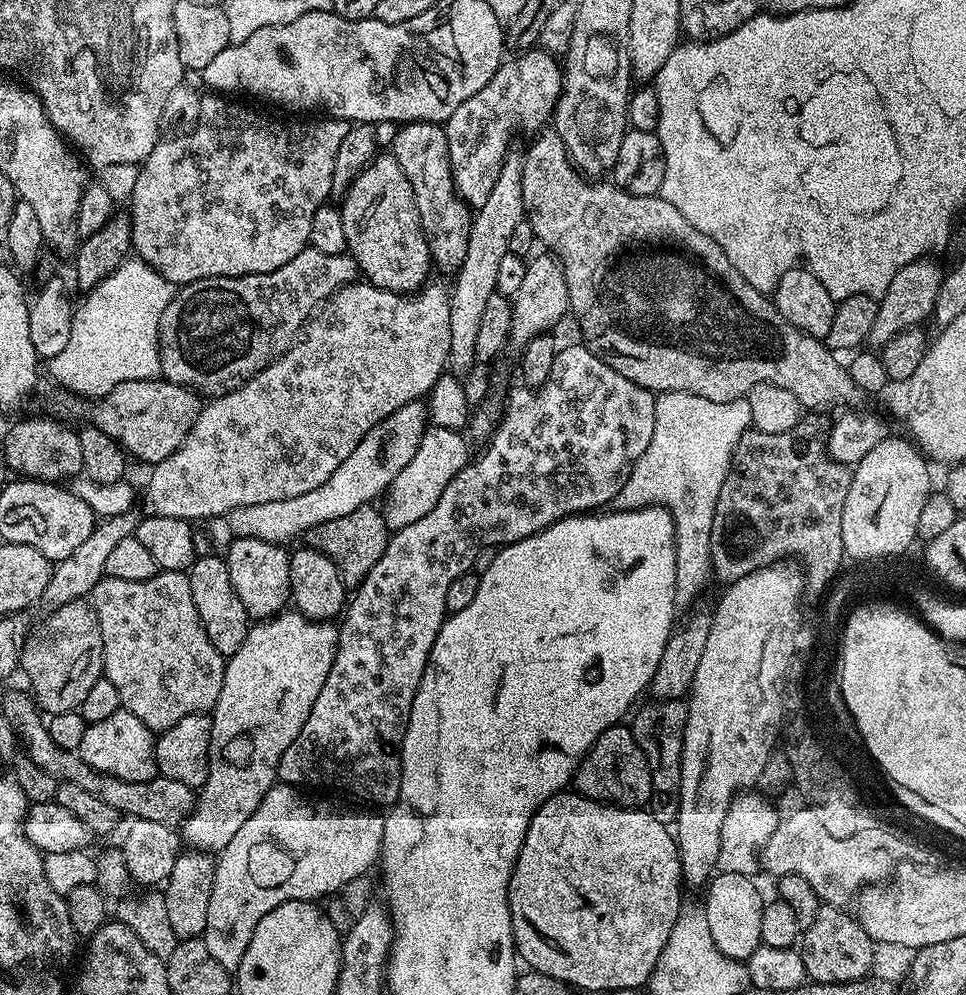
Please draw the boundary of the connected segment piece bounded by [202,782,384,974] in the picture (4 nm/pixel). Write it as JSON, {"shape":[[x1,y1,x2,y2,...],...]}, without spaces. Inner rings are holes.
{"shape":[[279,782,273,784,269,792,262,798,262,802,258,802,258,810,254,810,254,814,250,814,250,818,246,818,246,822,238,829,238,834,234,834,234,838,230,838,230,846,226,846,218,853,216,873,214,874,214,890,210,890,210,906,206,910,206,930,202,939,206,950,210,950,210,955,218,962,222,962,222,966,229,974,234,974,238,970,238,966,242,962,242,954,246,954,246,946,250,946,250,938,254,938,254,926,258,926,258,922,262,922,262,918,266,918,266,914,270,914,270,910,274,910,274,906,282,906,282,902,290,902,291,900,316,902,319,901,319,896,328,896,331,892,339,893,350,882,371,873,374,865,380,859,380,847,384,833,383,815,372,810,351,812,350,809,339,808,338,805,331,804,328,800,315,800,314,797,307,796,304,792,307,791,301,790,295,784,281,784]]}

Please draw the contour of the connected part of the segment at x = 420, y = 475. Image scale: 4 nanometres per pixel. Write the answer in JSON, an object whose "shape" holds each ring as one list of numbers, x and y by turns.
{"shape":[[428,427,424,432,422,442,418,442,418,454,398,474,390,489,392,501,386,507,386,516,393,525,409,524,422,514,426,514,434,506,445,484,454,478,469,463,468,444,460,437,461,433,455,428]]}

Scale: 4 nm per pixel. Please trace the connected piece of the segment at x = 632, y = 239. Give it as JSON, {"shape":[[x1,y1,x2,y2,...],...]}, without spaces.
{"shape":[[544,130,535,137,536,140,528,149,522,152,522,202,524,203,524,214,534,230,537,241,545,244,547,251,560,261,564,268,566,278,566,290,568,291,568,307,571,315,576,315,576,324,580,327,583,343,596,356,603,356,606,366,618,370,622,378,630,378,638,386,650,390,654,394,661,392,685,392,694,394,698,398,710,398,710,402,734,402,743,400,748,392,759,383,772,384,774,387,782,387,793,392,798,398,800,407,804,410,811,410,816,414,824,414,827,408,844,410,849,406,856,406,862,393,860,387,853,382,848,373,847,367,843,363,839,364,837,353,829,348,824,340,816,340,810,334,806,334,800,328,796,328,782,314,778,314,775,303,765,293,760,292,726,258,722,246,714,242,702,230,690,226,670,202,666,202,660,195,643,196,642,194,628,193,626,190,617,187,615,183,600,184,604,182,593,182,585,178,580,169,572,163,568,156,566,146,562,138,555,130]]}

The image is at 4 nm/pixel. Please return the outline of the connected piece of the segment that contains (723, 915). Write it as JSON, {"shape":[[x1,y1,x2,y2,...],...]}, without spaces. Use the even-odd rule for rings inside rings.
{"shape":[[717,871,703,893,702,911,710,926,710,937,718,950,734,961,747,962,750,954,761,945,762,910,766,900,760,897,756,882,751,876]]}

